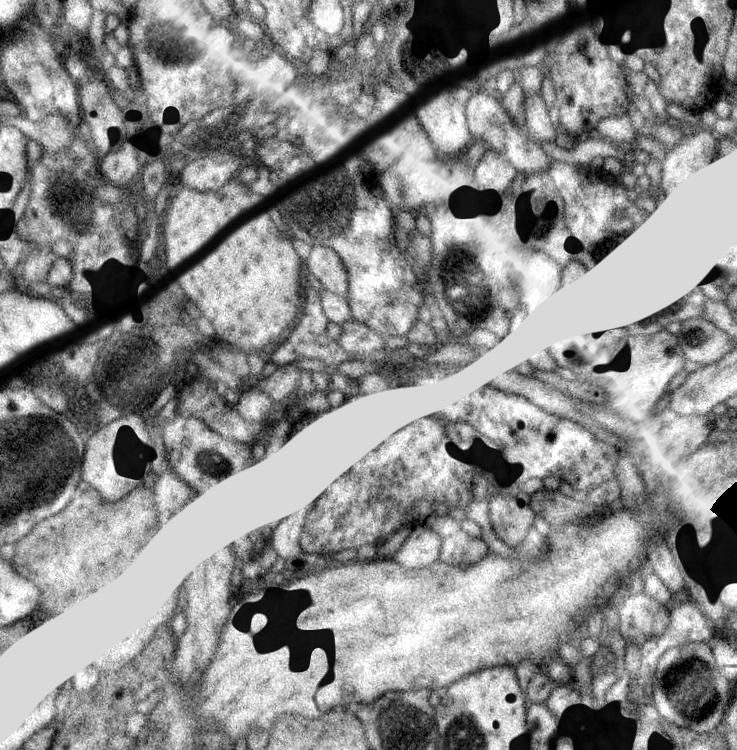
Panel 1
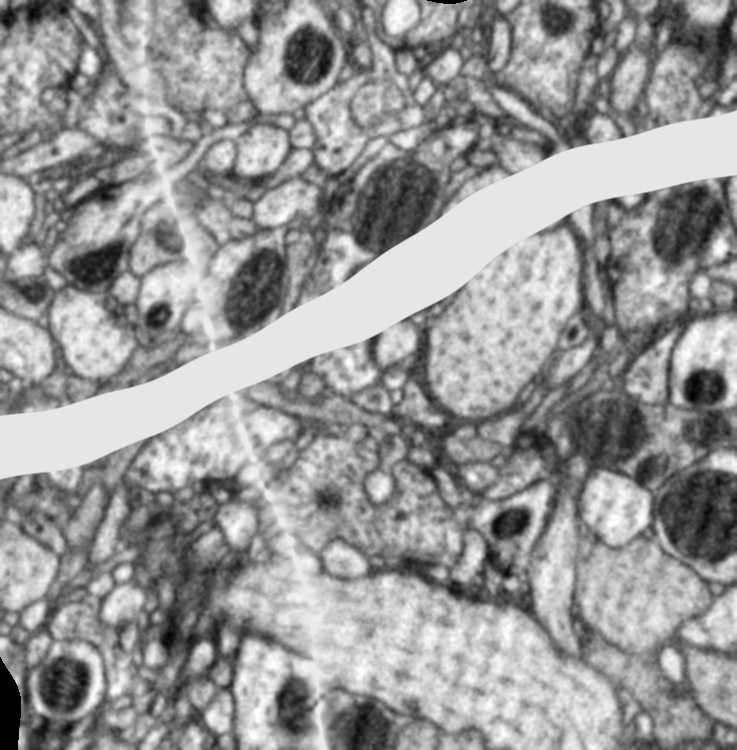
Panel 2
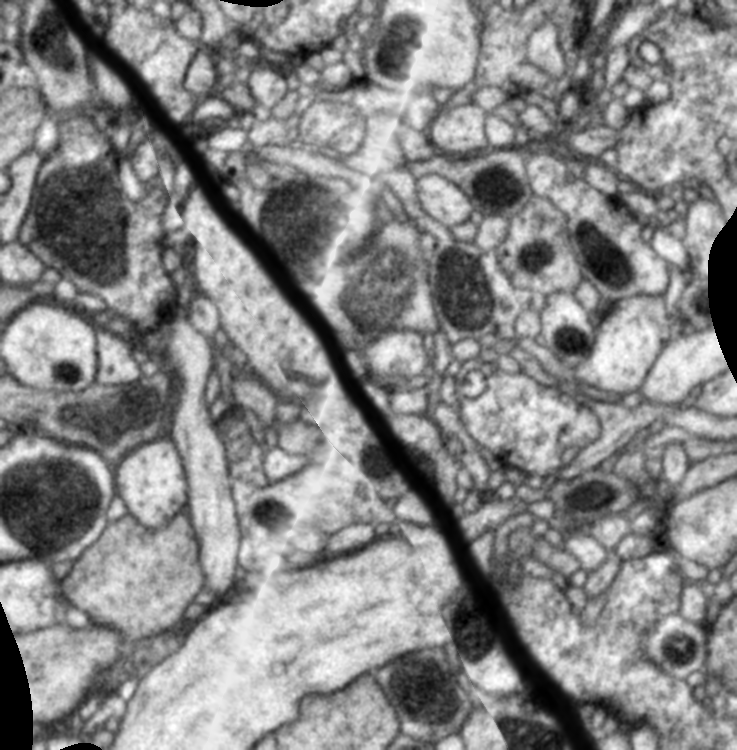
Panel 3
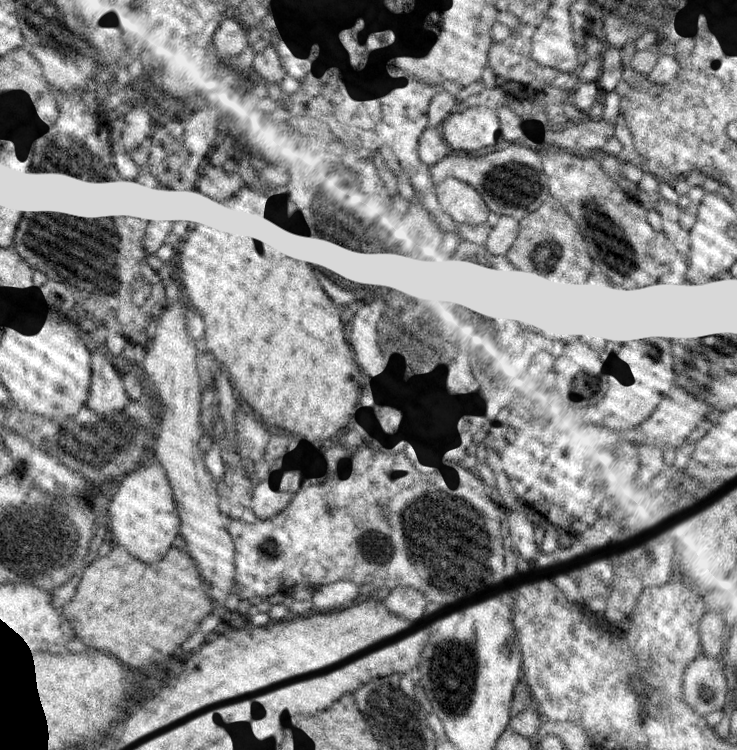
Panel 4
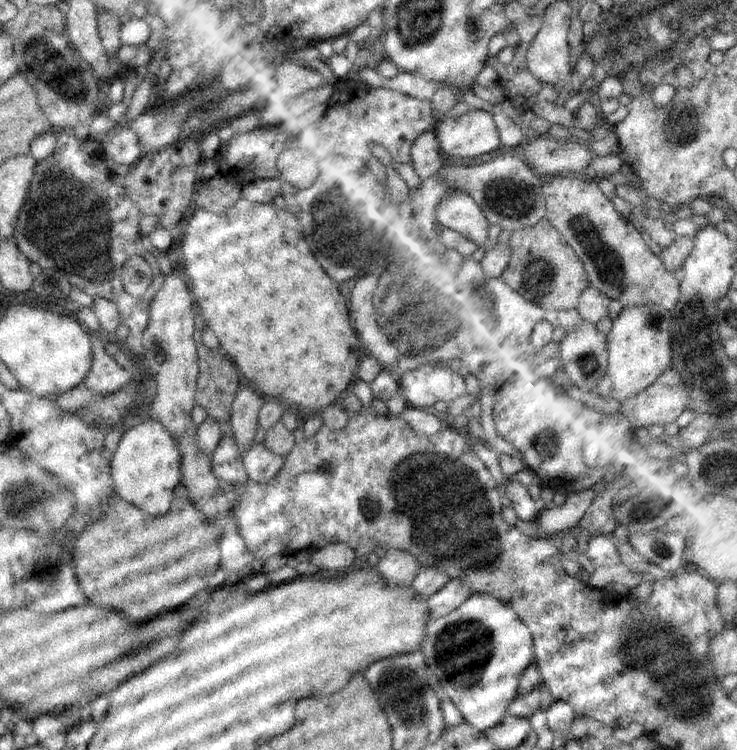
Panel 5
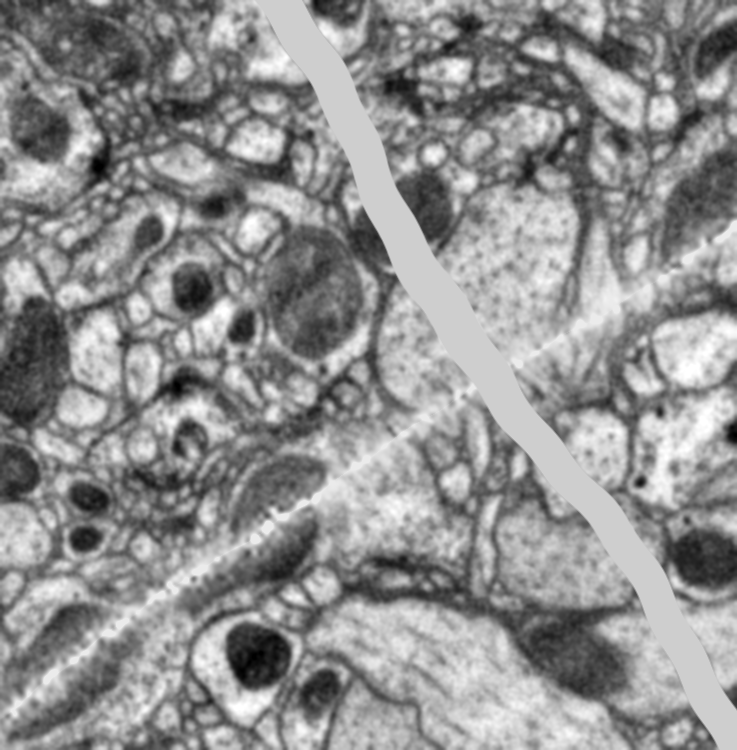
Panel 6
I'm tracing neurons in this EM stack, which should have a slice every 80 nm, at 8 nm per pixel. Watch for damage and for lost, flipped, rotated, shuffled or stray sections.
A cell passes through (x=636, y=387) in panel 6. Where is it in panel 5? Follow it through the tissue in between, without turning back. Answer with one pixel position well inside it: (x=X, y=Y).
(x=106, y=379)

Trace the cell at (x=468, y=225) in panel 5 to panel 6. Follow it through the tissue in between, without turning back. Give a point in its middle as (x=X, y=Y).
(x=256, y=228)

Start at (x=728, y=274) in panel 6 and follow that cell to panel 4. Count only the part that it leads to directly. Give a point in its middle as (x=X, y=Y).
(x=11, y=271)

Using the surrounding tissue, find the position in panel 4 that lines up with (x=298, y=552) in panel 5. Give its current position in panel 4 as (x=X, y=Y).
(x=303, y=592)

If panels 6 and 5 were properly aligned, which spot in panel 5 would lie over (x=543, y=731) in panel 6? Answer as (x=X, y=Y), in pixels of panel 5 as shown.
(x=174, y=721)

